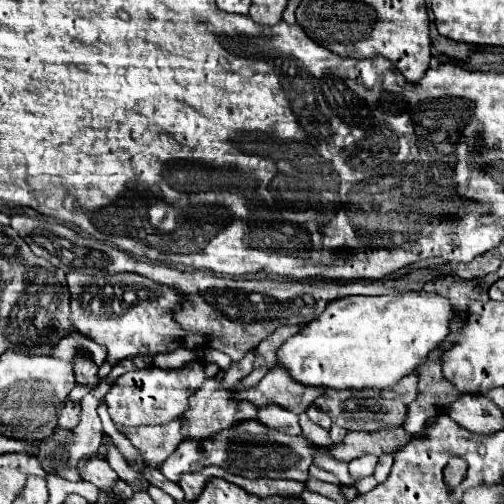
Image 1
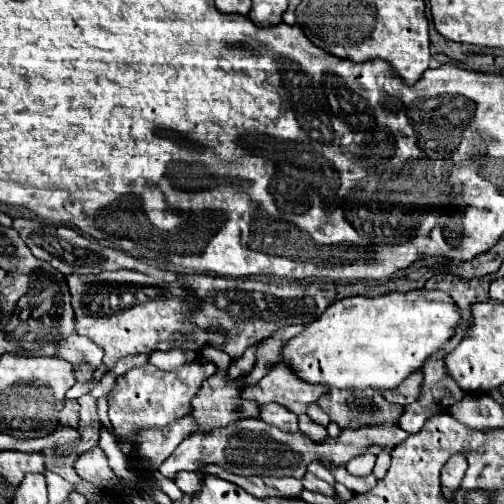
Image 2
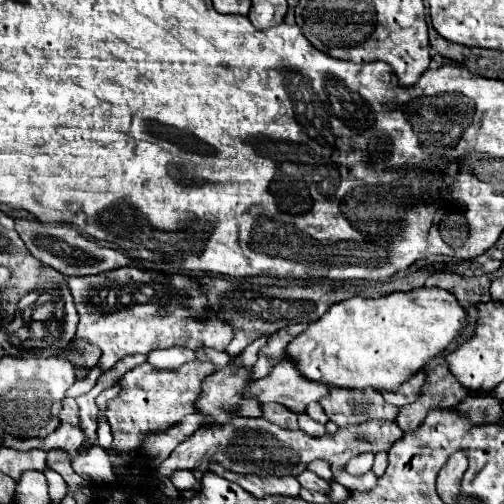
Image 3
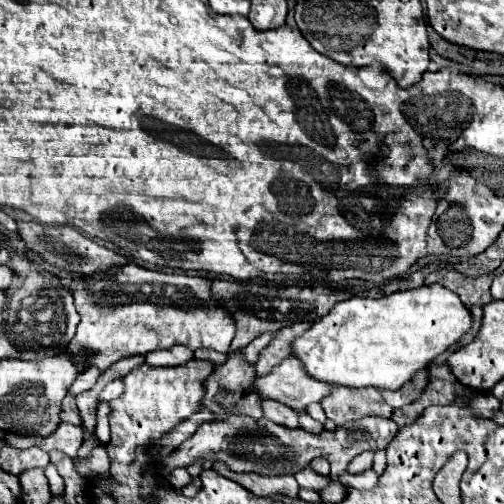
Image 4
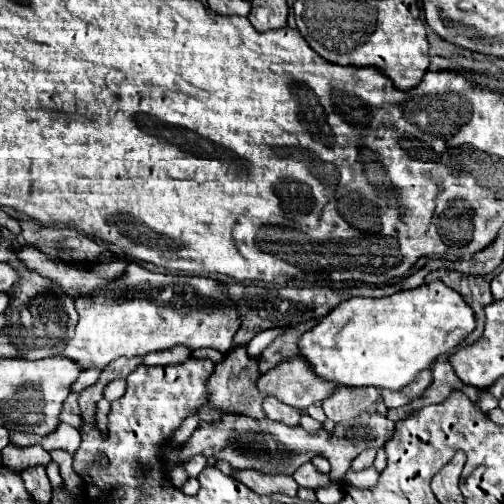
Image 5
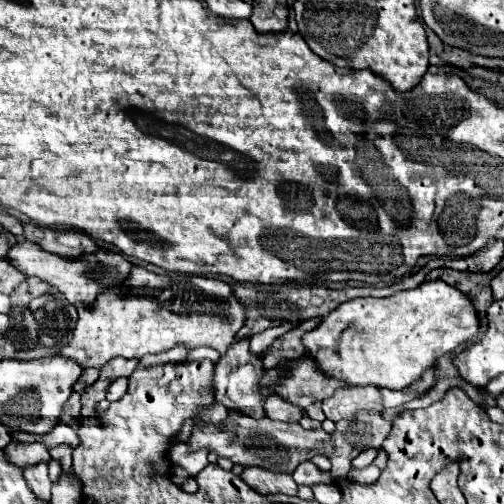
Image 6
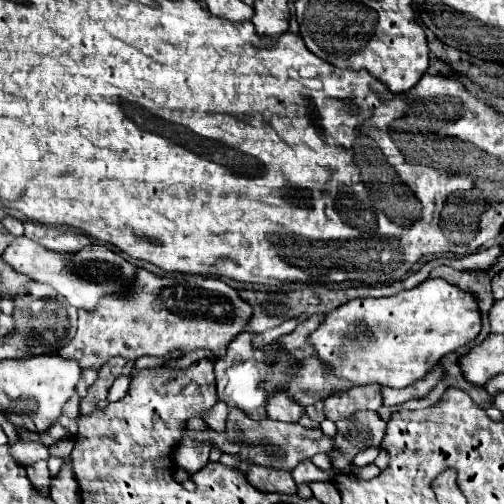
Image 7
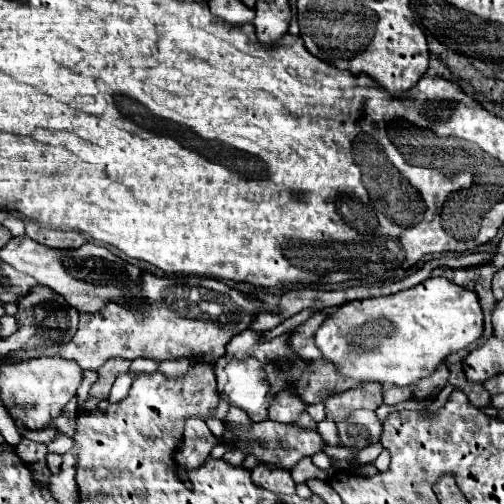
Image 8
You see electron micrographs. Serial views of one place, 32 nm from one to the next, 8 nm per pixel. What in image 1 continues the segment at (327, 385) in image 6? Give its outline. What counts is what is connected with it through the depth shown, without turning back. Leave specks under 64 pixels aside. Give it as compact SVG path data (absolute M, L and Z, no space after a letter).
M274 368L258 382L258 386L248 388L248 390L236 390L234 400L248 400L258 408L268 406L268 404L278 404L294 414L300 414L300 412L306 412L314 404L320 392L324 390L304 388L302 384L296 384L288 376L288 372L284 372L282 368Z

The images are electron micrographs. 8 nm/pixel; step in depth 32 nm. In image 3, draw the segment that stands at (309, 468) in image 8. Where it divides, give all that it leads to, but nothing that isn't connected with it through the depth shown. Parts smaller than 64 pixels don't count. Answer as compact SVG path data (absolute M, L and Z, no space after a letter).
M306 470L304 474L300 474L298 482L302 484L302 488L308 488L308 490L314 490L314 492L322 492L322 494L326 494L326 492L330 490L330 484L328 484L326 480L318 478L316 474L312 474L310 470Z

